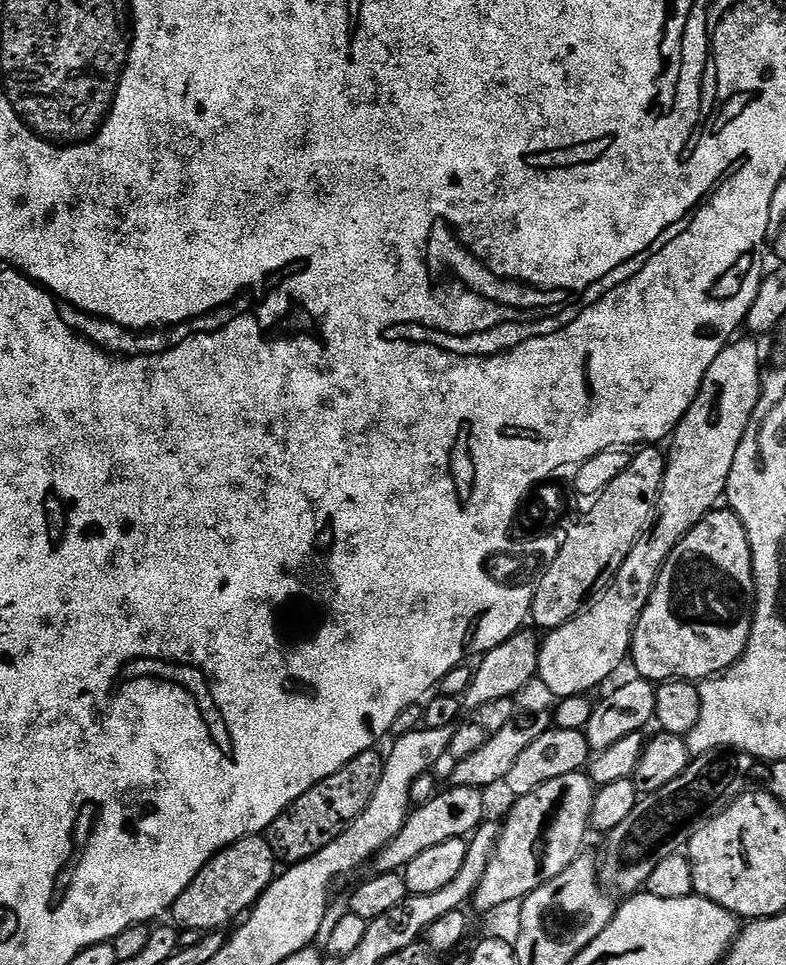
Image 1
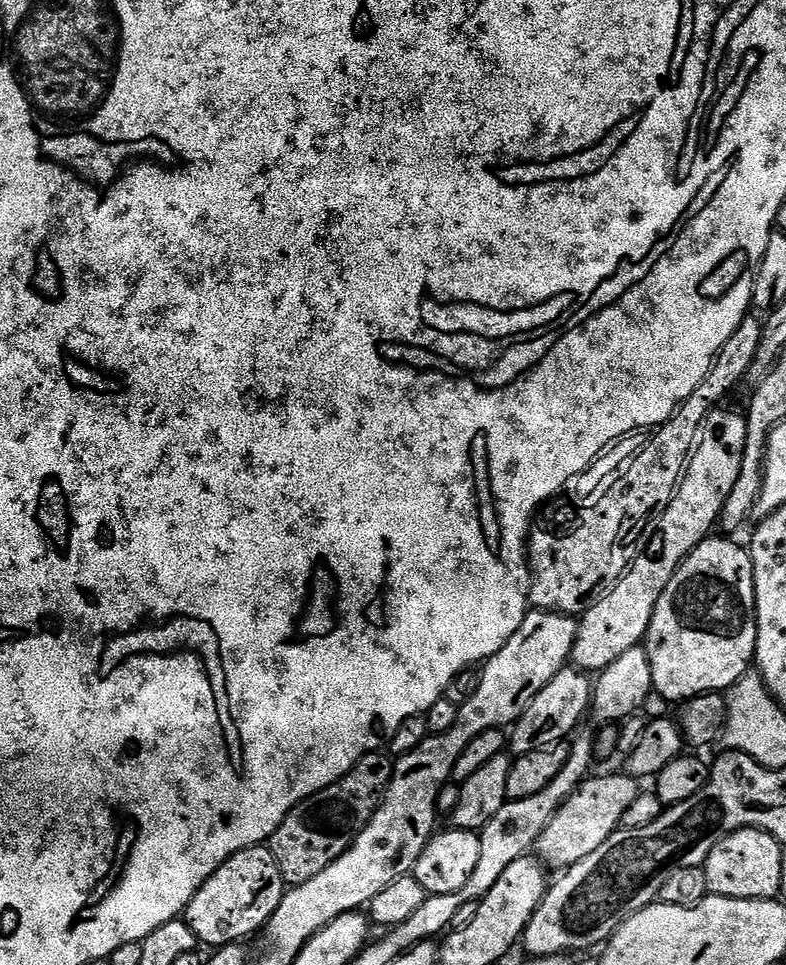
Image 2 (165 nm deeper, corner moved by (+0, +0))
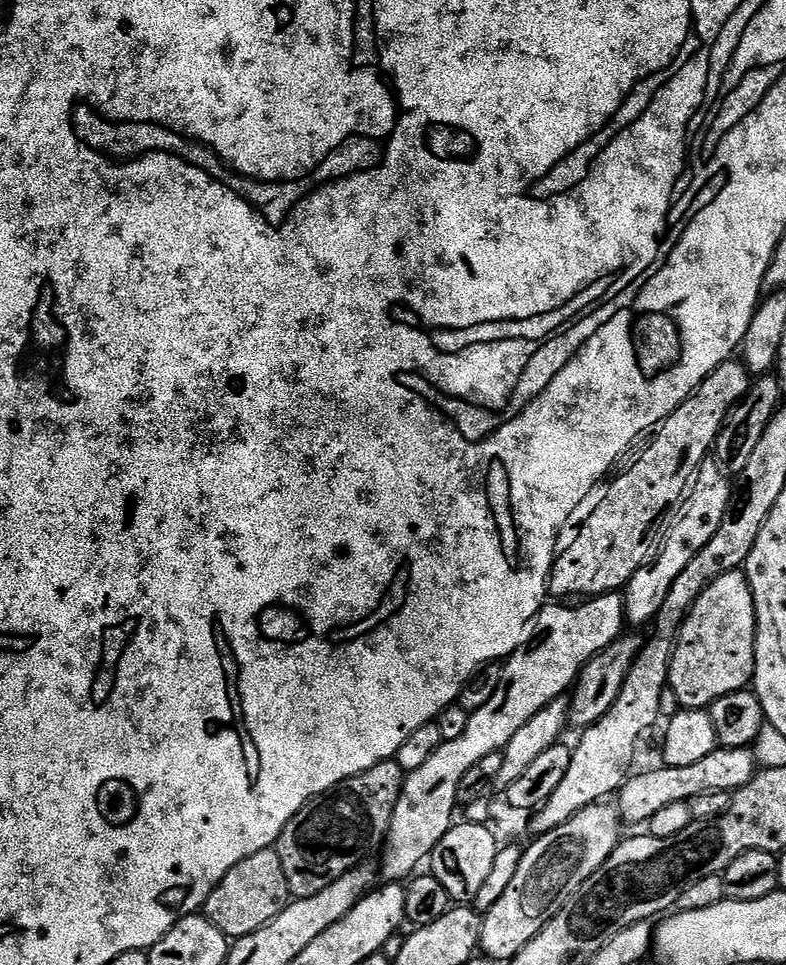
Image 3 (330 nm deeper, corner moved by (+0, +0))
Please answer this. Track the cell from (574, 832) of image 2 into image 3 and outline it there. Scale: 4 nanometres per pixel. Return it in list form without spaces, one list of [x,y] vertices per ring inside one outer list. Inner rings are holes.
[[[716,747],[706,758],[699,762],[693,762],[691,766],[674,766],[665,768],[657,766],[649,772],[637,771],[629,775],[618,793],[618,815],[625,825],[647,825],[658,810],[670,806],[674,802],[691,802],[695,796],[701,796],[707,792],[733,793],[752,780],[758,771],[756,757],[748,748],[724,748]]]

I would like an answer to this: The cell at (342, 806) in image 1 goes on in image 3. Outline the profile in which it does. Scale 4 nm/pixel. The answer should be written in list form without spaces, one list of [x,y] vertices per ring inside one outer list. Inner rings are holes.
[[[394,758],[383,760],[362,774],[346,778],[329,792],[318,794],[290,818],[274,847],[278,858],[282,858],[288,891],[295,899],[326,890],[330,882],[338,882],[338,878],[365,863],[364,855],[371,848],[379,849],[387,841],[405,775]]]

